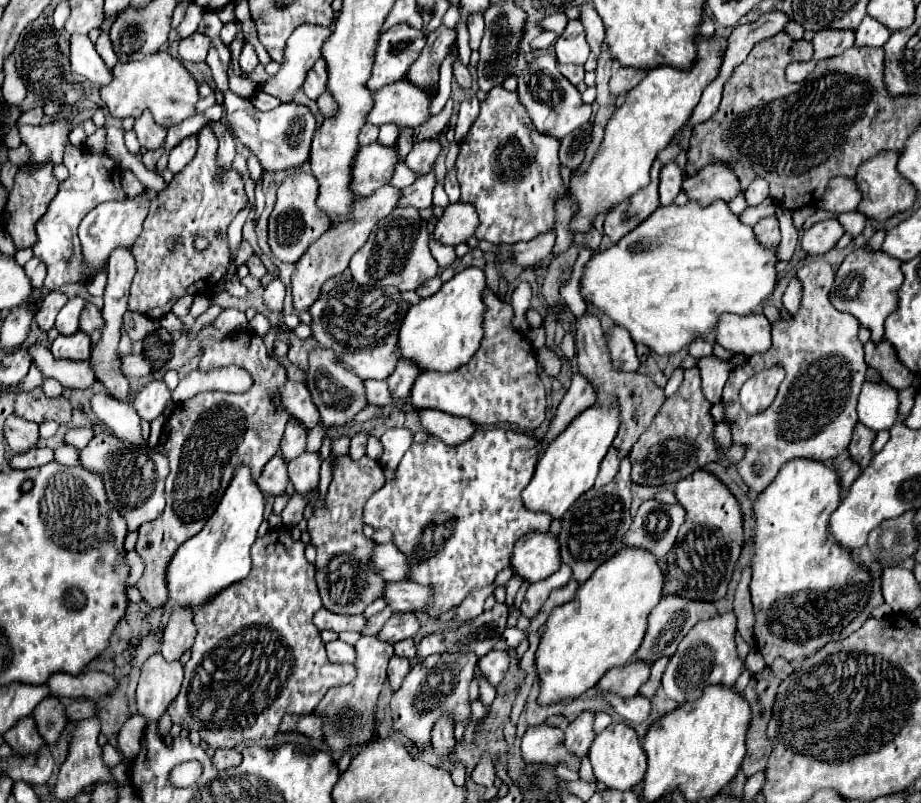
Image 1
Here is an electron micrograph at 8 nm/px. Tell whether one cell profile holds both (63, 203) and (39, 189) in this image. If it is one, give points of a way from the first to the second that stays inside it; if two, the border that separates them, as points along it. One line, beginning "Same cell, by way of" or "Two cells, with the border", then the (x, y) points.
Two cells, with the border (31, 248), (37, 242), (35, 225), (51, 206), (52, 200), (54, 200), (55, 195), (58, 193), (59, 183)

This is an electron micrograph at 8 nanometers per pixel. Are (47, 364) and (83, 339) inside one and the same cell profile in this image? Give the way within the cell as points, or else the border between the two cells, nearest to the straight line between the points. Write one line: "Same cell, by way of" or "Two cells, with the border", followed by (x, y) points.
Two cells, with the border (50, 348), (51, 353), (54, 355), (54, 358), (57, 359), (71, 360), (76, 362), (89, 360)

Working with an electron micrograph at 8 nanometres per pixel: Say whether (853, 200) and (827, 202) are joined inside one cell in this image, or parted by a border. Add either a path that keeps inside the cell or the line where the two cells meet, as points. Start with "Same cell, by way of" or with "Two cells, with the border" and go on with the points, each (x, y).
Same cell, by way of (840, 200)

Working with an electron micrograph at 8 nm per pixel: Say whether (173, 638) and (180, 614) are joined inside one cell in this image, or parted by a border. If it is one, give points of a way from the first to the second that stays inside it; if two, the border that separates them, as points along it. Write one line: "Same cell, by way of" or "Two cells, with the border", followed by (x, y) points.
Same cell, by way of (176, 626)

